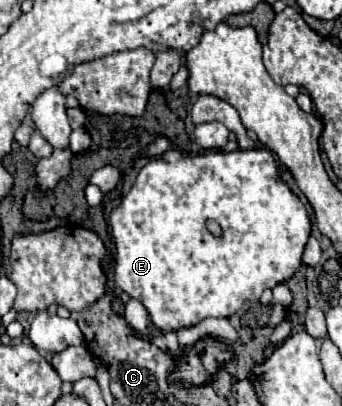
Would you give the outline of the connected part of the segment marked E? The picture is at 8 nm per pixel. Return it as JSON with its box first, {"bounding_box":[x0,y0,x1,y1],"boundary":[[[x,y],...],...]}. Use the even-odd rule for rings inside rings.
{"bounding_box":[110,149,310,331],"boundary":[[[172,149],[168,155],[162,155],[142,167],[142,171],[138,173],[136,183],[132,185],[128,195],[124,195],[120,205],[112,211],[110,227],[112,227],[112,235],[114,235],[114,243],[116,243],[114,281],[116,281],[118,289],[122,289],[130,297],[138,299],[148,309],[152,323],[162,331],[176,331],[182,327],[192,327],[206,317],[230,317],[244,305],[246,299],[260,299],[264,289],[276,287],[276,285],[288,281],[296,273],[296,269],[302,265],[302,251],[304,251],[304,245],[310,237],[308,211],[306,211],[304,203],[280,179],[276,161],[274,161],[272,153],[266,149],[244,149],[244,151],[240,149],[240,151],[232,151],[232,153],[214,151],[214,153],[204,153],[204,155],[186,155],[186,153]],[[206,219],[214,219],[216,223],[220,223],[220,229],[222,229],[220,237],[214,237],[208,231]]]}

